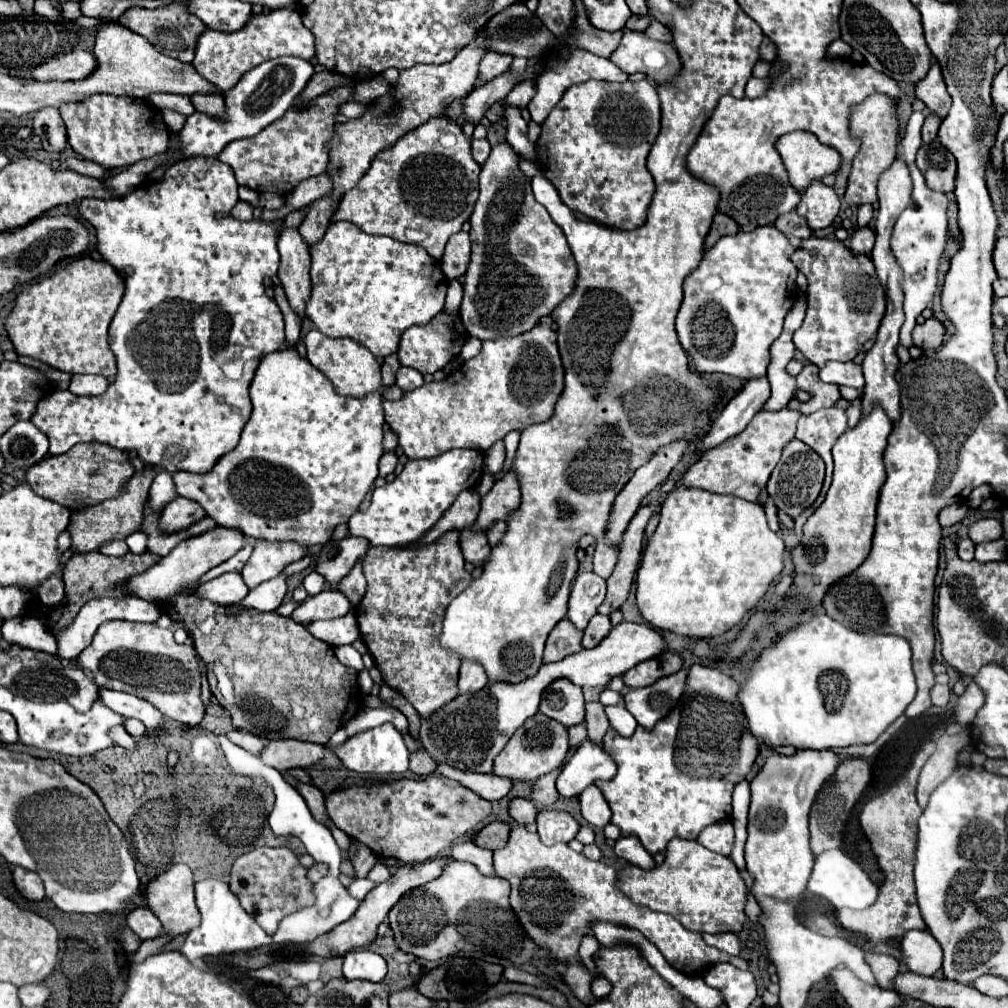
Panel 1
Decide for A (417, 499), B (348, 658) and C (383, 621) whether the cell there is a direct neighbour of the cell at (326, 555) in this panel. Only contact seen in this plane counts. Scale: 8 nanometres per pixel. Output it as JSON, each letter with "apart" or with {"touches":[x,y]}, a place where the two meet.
{"A":{"touches":[360,537]},"B":"apart","C":{"touches":[365,552]}}

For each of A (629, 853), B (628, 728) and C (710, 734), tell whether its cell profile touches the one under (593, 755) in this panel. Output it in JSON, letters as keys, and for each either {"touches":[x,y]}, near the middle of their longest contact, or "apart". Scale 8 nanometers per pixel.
{"A":"apart","B":"apart","C":{"touches":[613,761]}}

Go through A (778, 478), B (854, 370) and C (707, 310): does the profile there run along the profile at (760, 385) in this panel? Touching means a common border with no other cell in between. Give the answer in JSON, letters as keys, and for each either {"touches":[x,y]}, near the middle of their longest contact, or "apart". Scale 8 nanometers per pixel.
{"A":"apart","B":"apart","C":{"touches":[756,377]}}

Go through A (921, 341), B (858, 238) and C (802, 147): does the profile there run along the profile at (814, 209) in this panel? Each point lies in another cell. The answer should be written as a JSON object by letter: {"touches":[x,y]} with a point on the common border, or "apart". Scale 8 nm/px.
{"A":"apart","B":"apart","C":{"touches":[810,183]}}

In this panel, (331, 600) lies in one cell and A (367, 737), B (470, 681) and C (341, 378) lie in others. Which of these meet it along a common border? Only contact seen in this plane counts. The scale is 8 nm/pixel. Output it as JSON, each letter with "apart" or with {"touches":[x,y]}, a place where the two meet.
{"A":"apart","B":"apart","C":"apart"}

